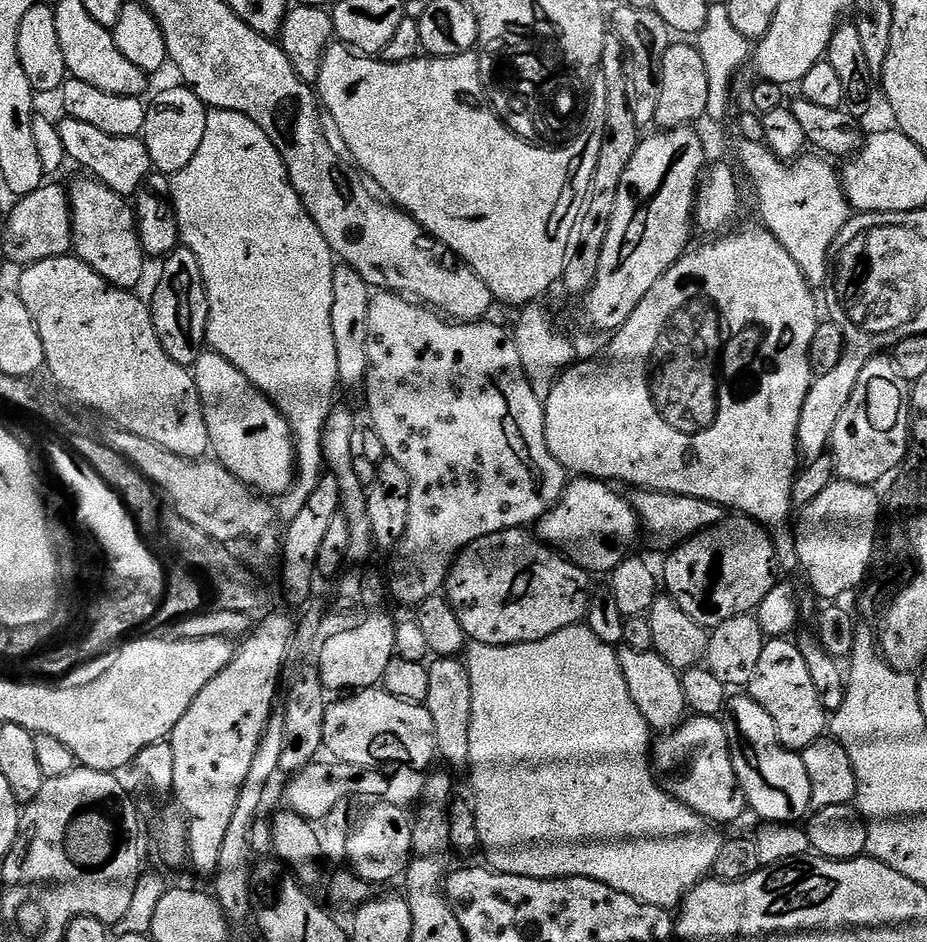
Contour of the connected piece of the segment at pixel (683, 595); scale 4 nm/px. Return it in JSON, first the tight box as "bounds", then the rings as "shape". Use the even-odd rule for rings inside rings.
{"bounds":[662,518,778,630],"shape":[[[732,518],[685,540],[664,564],[662,584],[680,609],[709,630],[735,616],[755,613],[778,583],[775,548],[769,533],[747,518]]]}

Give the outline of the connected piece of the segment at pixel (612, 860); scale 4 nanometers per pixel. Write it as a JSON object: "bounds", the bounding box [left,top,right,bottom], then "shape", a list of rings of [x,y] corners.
{"bounds":[466,624,722,910],"shape":[[[579,624],[567,627],[566,630],[556,631],[550,638],[542,638],[538,642],[529,644],[490,646],[469,643],[466,648],[466,663],[470,674],[470,686],[474,690],[474,706],[470,718],[470,758],[468,759],[468,768],[470,773],[472,772],[470,800],[474,805],[478,822],[478,838],[482,856],[489,860],[485,861],[495,871],[526,878],[539,880],[561,880],[567,876],[590,878],[622,894],[630,894],[630,898],[638,898],[638,902],[646,902],[650,906],[669,910],[675,909],[684,893],[712,872],[722,843],[721,829],[705,816],[690,810],[690,806],[686,806],[681,800],[676,800],[666,789],[660,787],[660,782],[656,779],[650,763],[654,733],[648,727],[646,718],[638,714],[638,706],[634,706],[634,698],[630,698],[626,678],[622,678],[622,666],[618,666],[616,648],[602,642],[602,638],[598,638],[586,624]]]}

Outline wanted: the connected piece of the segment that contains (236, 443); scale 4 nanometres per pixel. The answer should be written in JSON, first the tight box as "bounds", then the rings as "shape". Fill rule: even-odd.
{"bounds":[194,350,296,498],"shape":[[[204,350],[195,362],[194,375],[206,418],[208,443],[215,459],[253,492],[265,498],[280,497],[296,477],[296,445],[292,443],[292,431],[286,418],[249,382],[246,374],[230,366],[230,362],[222,358],[222,354]]]}

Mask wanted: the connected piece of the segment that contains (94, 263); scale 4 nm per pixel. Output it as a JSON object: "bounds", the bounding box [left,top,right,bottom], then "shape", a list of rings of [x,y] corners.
{"bounds":[70,178,146,289],"shape":[[[83,178],[70,184],[72,205],[72,246],[75,255],[86,262],[107,284],[115,288],[139,289],[144,276],[146,253],[140,244],[137,216],[125,197],[110,190],[95,178]]]}

